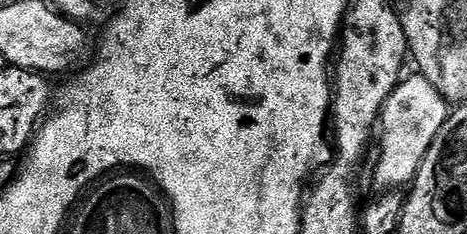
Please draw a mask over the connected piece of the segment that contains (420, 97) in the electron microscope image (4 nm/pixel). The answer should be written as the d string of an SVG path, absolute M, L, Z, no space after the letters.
M418 73L410 75L399 82L397 89L393 89L389 101L385 101L379 114L377 124L379 156L375 159L375 183L381 187L379 189L403 189L414 180L416 173L421 169L421 161L425 161L425 153L429 153L429 145L433 145L437 133L441 133L441 125L445 125L449 114L449 104L437 88L424 75Z

